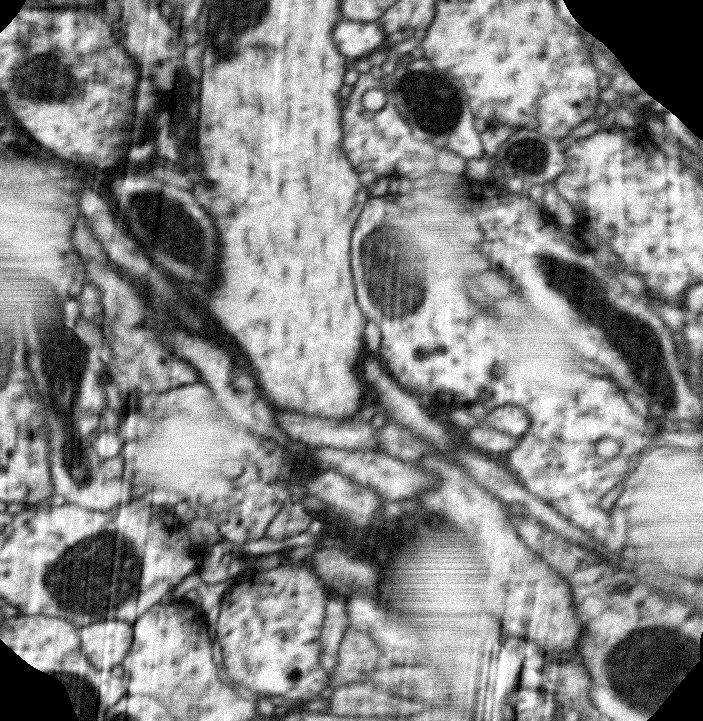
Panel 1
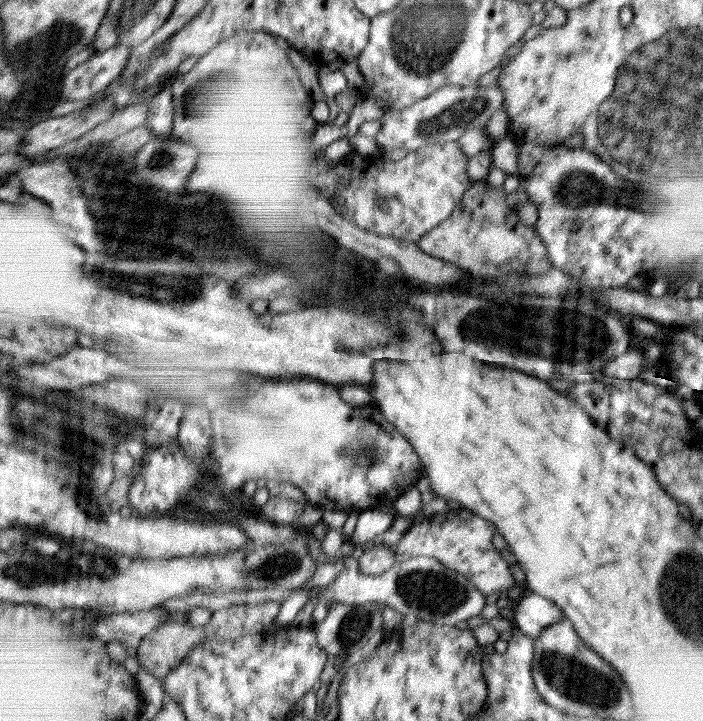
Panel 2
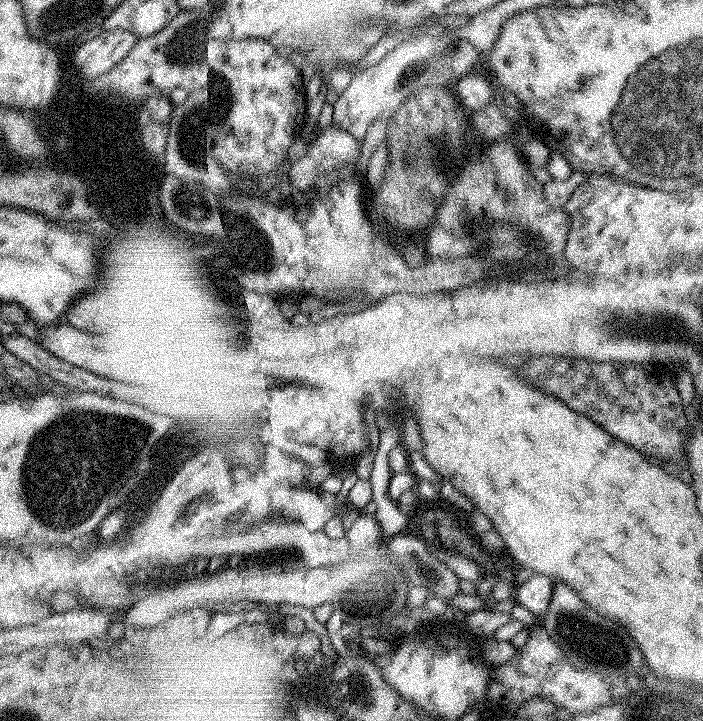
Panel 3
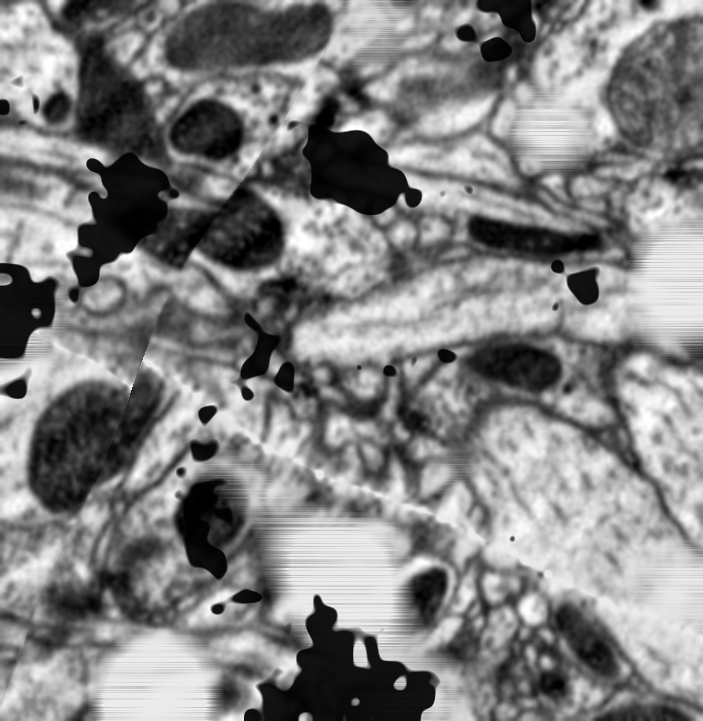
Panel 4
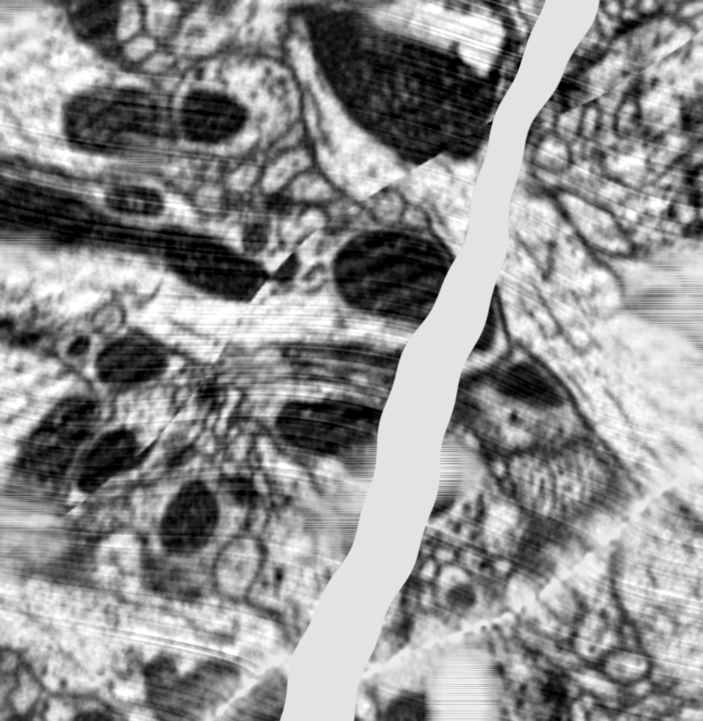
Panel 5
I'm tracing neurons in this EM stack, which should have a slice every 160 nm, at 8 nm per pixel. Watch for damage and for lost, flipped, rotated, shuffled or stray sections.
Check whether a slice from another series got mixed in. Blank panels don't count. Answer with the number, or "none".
none

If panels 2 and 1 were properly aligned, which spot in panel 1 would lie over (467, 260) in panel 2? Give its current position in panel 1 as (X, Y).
(166, 332)

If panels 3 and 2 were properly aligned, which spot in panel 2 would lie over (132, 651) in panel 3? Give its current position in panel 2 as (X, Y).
(140, 656)

